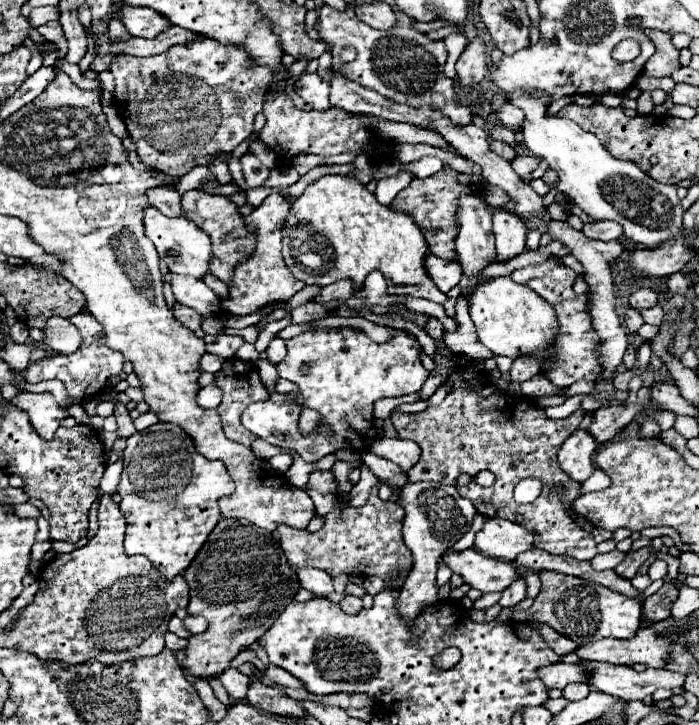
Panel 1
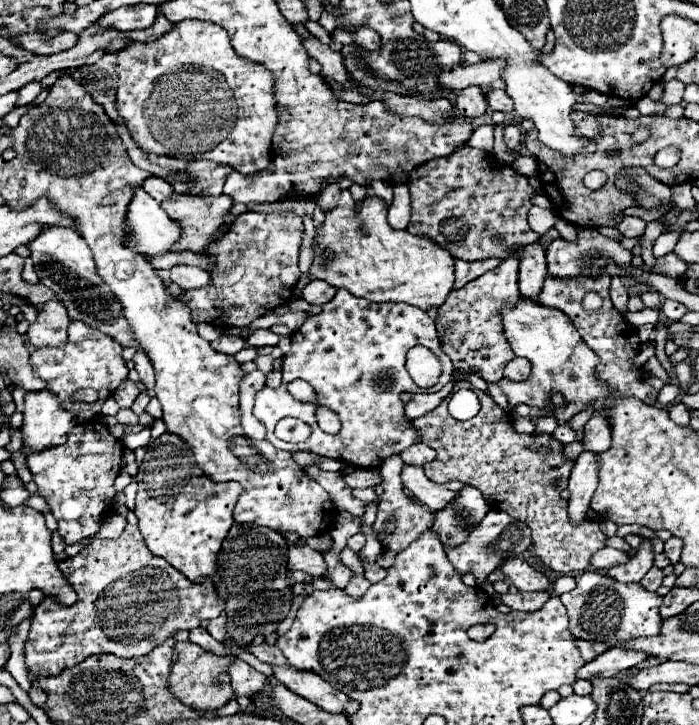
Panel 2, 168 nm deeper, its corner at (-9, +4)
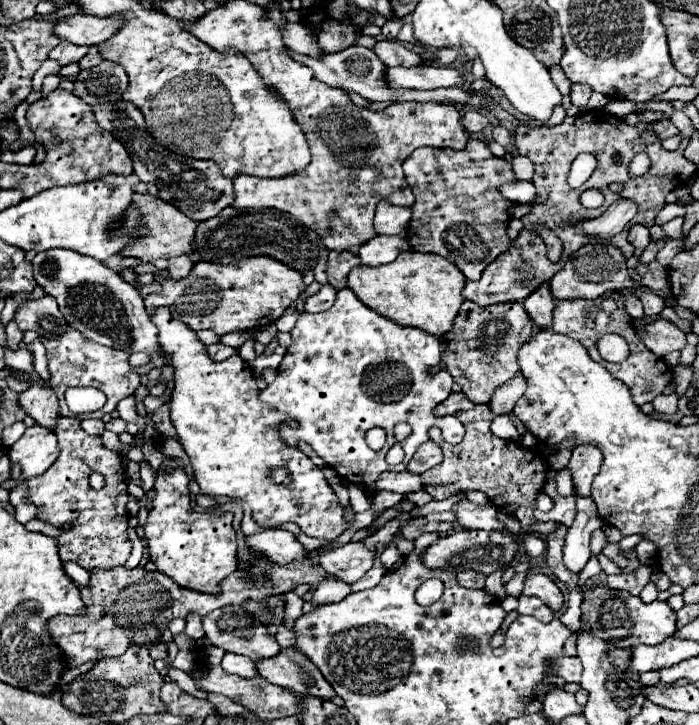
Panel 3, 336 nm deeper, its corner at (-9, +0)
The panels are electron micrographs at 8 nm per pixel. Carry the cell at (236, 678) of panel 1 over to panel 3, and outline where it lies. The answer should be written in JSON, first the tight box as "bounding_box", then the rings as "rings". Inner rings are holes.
{"bounding_box":[221,652,257,678],"rings":[[[227,652],[221,660],[221,666],[227,674],[239,674],[243,678],[251,678],[251,676],[257,676],[257,668],[255,668],[255,662],[247,656],[241,656],[241,654],[231,654]]]}

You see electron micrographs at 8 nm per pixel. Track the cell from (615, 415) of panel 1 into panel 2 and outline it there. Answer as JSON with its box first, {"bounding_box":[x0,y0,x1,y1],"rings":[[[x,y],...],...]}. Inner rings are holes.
{"bounding_box":[583,410,611,452],"rings":[[[595,410],[589,422],[585,424],[583,446],[591,452],[605,452],[611,446],[611,426],[605,416],[605,410]]]}

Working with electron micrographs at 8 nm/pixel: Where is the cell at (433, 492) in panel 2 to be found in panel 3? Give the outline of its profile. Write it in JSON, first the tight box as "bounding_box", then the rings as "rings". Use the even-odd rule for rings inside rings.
{"bounding_box":[453,492,509,532],"rings":[[[461,492],[459,496],[463,496],[463,500],[453,508],[453,512],[457,514],[457,524],[463,528],[481,528],[481,530],[499,530],[499,532],[509,532],[505,528],[505,524],[499,522],[497,518],[497,508],[491,504],[479,506],[473,504],[465,498],[465,492]]]}

